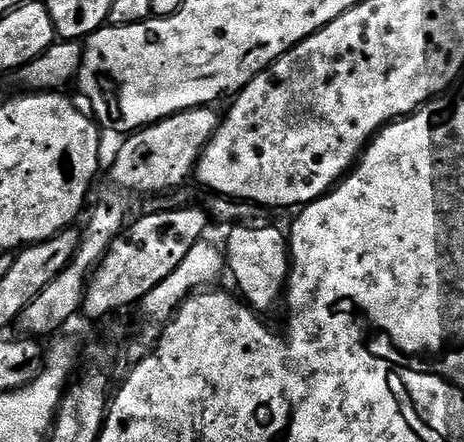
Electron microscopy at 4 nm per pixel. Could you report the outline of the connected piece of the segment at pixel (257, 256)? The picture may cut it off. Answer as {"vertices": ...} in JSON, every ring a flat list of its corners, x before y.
{"vertices":[[250,222,228,229,229,237,223,243,223,255,228,275,233,275,237,283,236,291,240,299,254,312,266,314,277,303,282,303,289,283,289,241,284,231,280,232,273,224]]}

